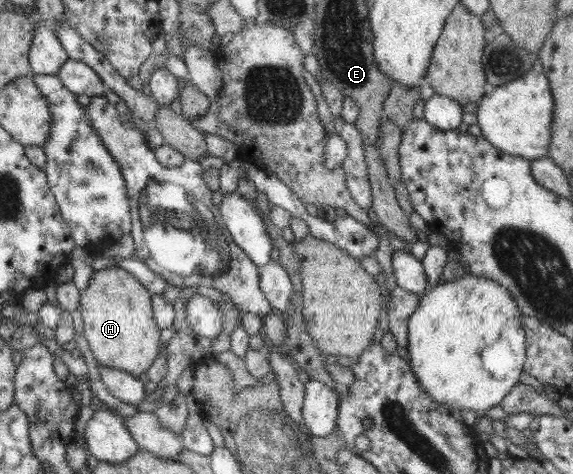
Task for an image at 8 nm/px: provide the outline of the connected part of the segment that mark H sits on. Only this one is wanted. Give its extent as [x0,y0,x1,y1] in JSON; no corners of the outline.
[78,267,161,376]

